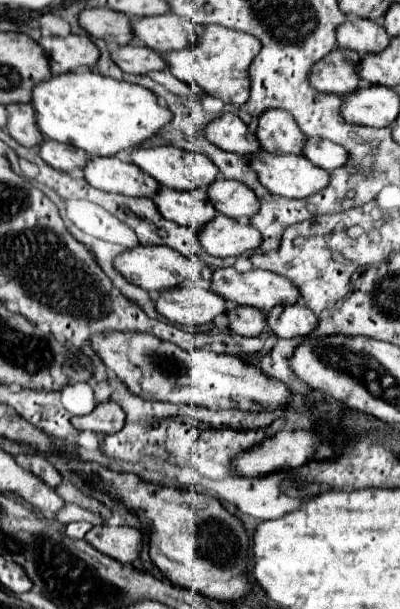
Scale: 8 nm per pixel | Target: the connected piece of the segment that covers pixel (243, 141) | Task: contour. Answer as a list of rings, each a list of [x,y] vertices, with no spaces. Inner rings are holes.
[[[226,113],[214,119],[206,127],[206,137],[210,143],[218,145],[220,149],[232,151],[238,155],[254,155],[254,151],[262,149],[258,137],[234,113]]]

